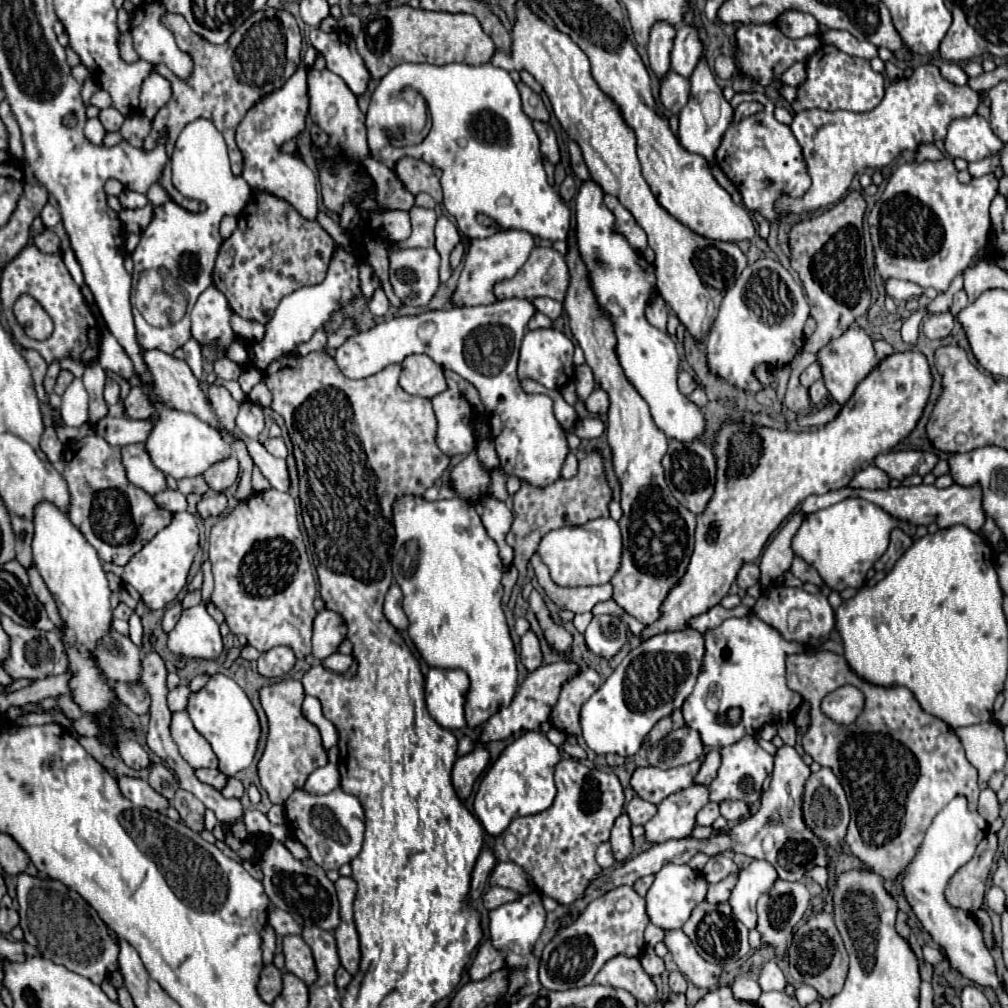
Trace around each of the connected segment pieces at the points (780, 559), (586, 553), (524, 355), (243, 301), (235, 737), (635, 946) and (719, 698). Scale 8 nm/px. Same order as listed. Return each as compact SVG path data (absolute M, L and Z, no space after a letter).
M802 511L792 513L792 517L784 525L784 529L772 539L772 543L764 551L762 561L760 561L760 571L762 571L760 585L762 587L772 585L782 573L786 573L790 569L792 559L794 559L794 553L790 549L790 541L794 537L794 533L798 531L802 519L804 519L804 513Z
M594 519L580 527L562 527L548 531L538 551L544 565L550 569L550 577L560 587L586 587L586 585L604 585L608 583L620 567L622 559L622 535L614 519Z
M534 329L528 331L522 339L520 361L518 361L518 379L534 379L548 389L562 389L574 379L574 343L558 329Z
M252 191L250 201L238 215L236 231L220 247L214 285L226 295L234 313L266 325L284 295L322 281L334 249L334 239L316 219L304 219L288 201L272 193Z
M212 675L210 681L204 685L202 691L192 693L188 701L188 715L198 729L200 735L208 739L212 745L220 769L226 775L236 775L238 771L250 767L260 739L260 719L256 709L252 707L246 693L238 687L236 681L232 681L226 675Z
M622 885L594 899L570 925L560 927L558 933L546 943L538 969L542 987L552 991L584 987L594 981L598 969L610 957L618 953L638 957L644 947L644 929L648 921L646 903L632 887Z
M754 613L742 619L726 619L720 627L704 633L706 657L694 693L684 701L682 713L686 725L696 729L706 747L726 747L744 735L758 733L766 723L792 719L802 703L802 695L786 685L786 655L802 653L804 647L786 641L774 627L760 621Z

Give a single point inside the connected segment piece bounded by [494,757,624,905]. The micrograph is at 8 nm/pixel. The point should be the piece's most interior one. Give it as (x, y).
(556, 848)

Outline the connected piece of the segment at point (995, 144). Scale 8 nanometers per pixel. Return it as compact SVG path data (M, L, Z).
M980 115L954 121L948 129L944 145L950 157L962 157L966 161L980 161L996 155L1004 147L990 129L990 123Z

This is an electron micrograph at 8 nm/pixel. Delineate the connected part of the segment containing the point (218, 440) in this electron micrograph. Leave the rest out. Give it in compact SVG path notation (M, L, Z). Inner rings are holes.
M156 401L156 415L154 415L154 429L146 441L146 451L150 453L152 463L164 473L174 479L196 477L202 475L208 467L218 461L224 461L232 455L230 441L226 441L220 431L206 421L198 419L192 413L172 411Z

